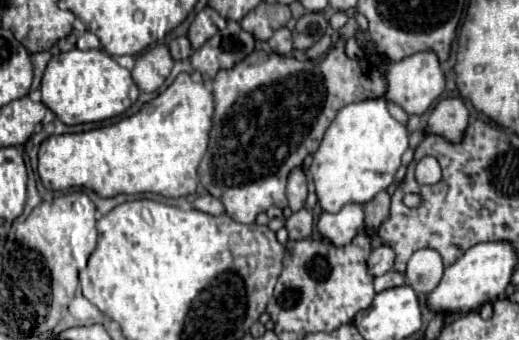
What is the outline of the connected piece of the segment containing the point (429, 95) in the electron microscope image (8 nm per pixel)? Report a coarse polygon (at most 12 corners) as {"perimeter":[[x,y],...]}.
{"perimeter":[[436,52],[378,64],[386,100],[424,114],[446,88]]}

